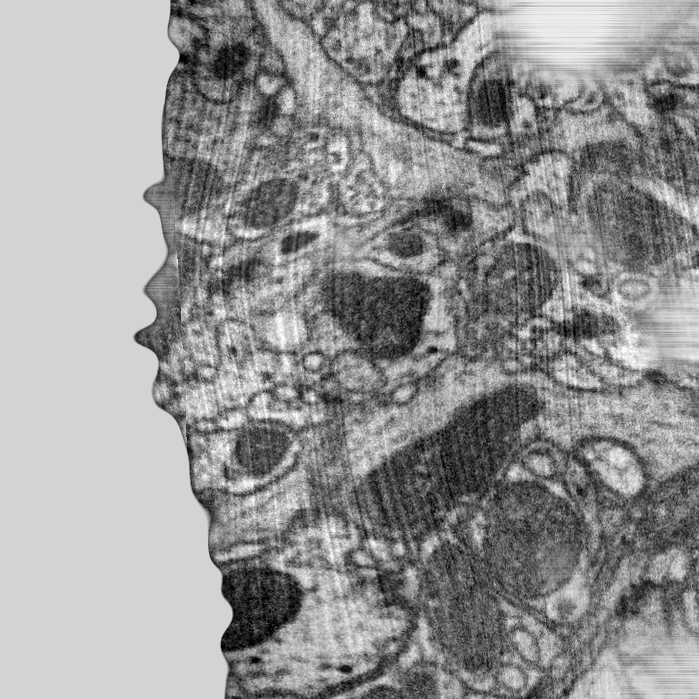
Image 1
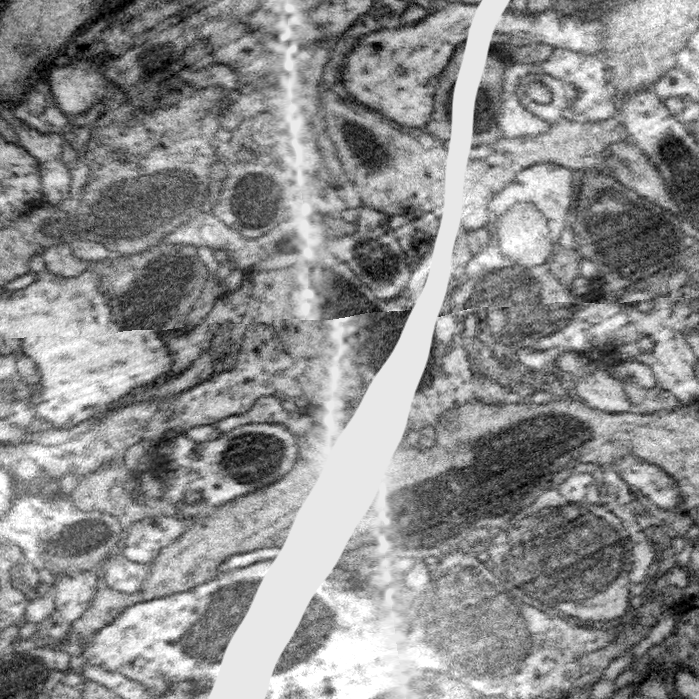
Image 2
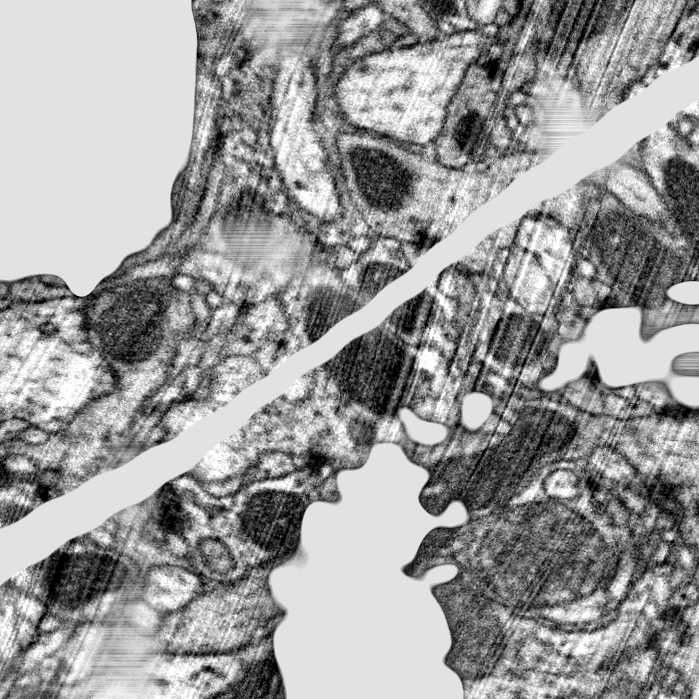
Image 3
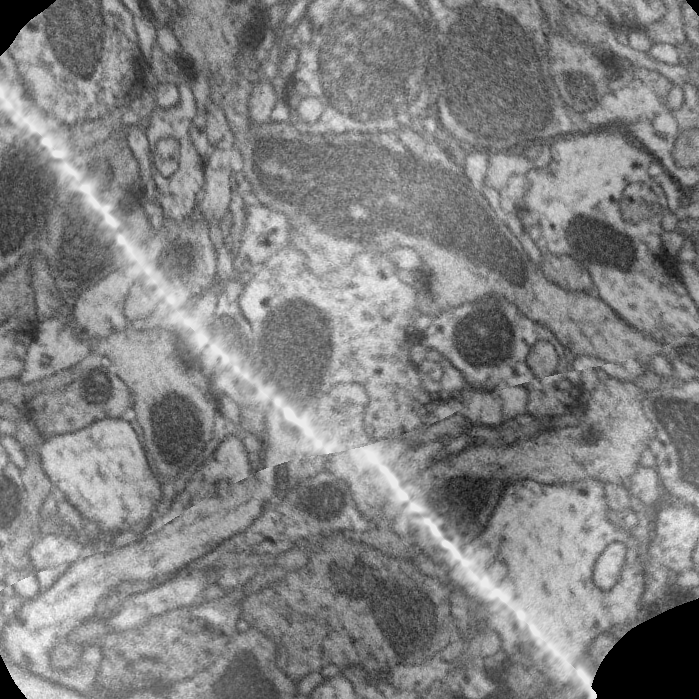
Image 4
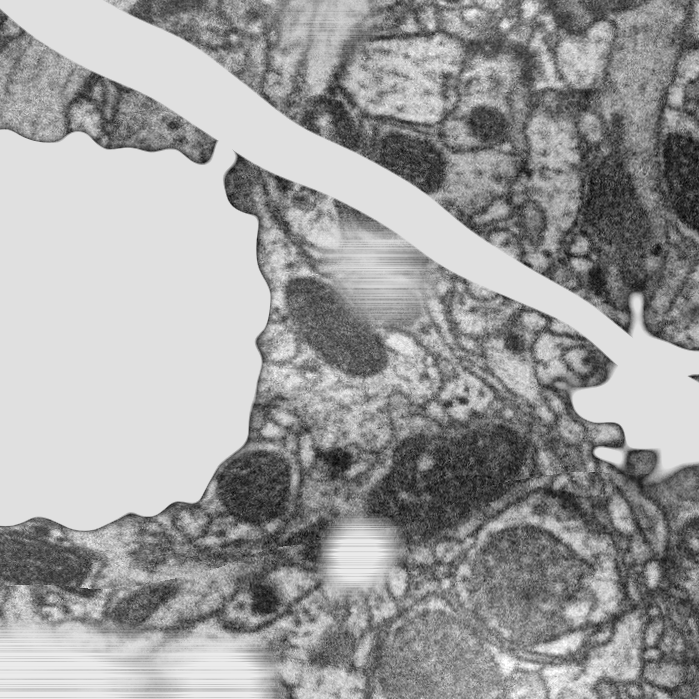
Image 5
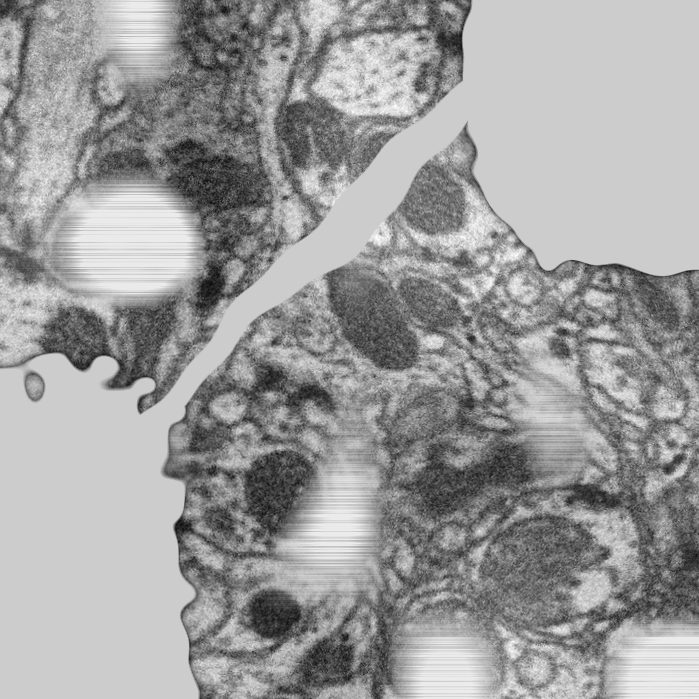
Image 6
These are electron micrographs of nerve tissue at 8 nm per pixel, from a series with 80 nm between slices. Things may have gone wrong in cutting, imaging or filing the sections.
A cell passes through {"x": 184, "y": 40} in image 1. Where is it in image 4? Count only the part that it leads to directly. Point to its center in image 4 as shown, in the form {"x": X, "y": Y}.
{"x": 334, "y": 698}

